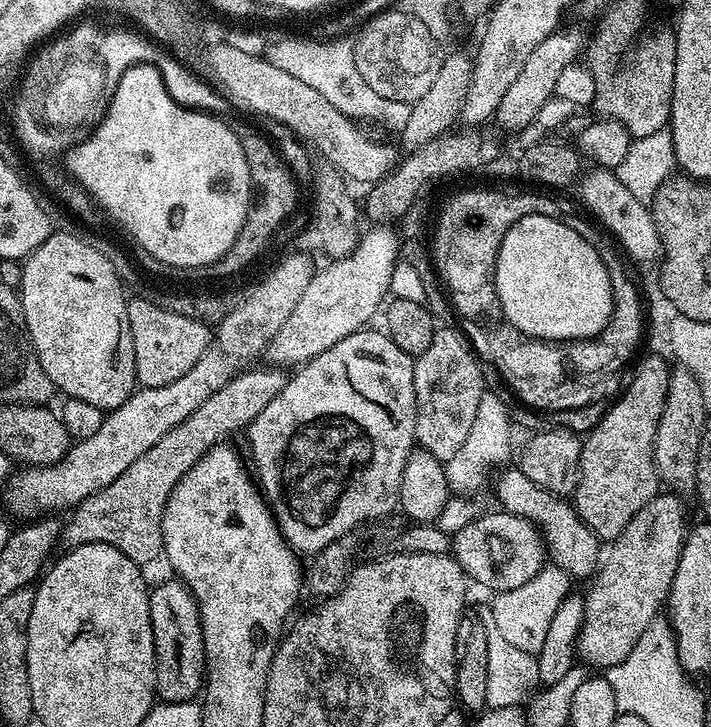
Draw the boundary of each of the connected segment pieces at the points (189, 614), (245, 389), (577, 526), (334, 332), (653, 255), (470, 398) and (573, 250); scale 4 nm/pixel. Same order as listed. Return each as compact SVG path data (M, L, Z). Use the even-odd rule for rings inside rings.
M179 578L164 580L161 584L153 583L148 593L150 602L150 622L154 630L156 647L156 691L161 701L173 704L183 700L192 700L195 692L199 693L206 684L206 661L204 659L204 631L200 607L188 585Z
M252 366L240 372L230 382L226 382L226 386L222 386L222 390L218 390L218 394L210 394L210 398L206 398L206 402L202 402L202 406L198 406L198 410L194 410L194 414L190 414L190 418L186 418L186 422L174 426L174 430L170 430L170 434L158 438L158 442L154 442L154 446L150 446L150 450L146 450L146 454L142 454L142 458L138 458L138 462L134 462L123 474L118 474L118 478L114 478L114 482L110 482L110 486L98 490L93 496L87 496L85 500L81 500L79 504L75 505L74 511L71 513L71 515L73 514L72 521L69 524L65 523L62 528L63 543L68 546L109 544L122 550L126 554L126 558L130 558L141 566L147 566L151 560L161 559L164 551L164 511L176 483L214 445L227 441L231 432L236 432L239 428L240 431L247 429L254 417L262 410L266 410L269 402L280 393L282 386L286 386L289 373L283 367L256 367L260 366Z
M518 466L505 467L496 480L496 496L501 500L503 511L513 512L516 516L525 516L540 529L545 541L546 552L551 563L562 568L572 578L583 574L587 568L597 565L601 555L601 541L580 521L580 515L567 499L561 498L546 489L538 487Z
M386 225L374 226L372 227L374 229L368 231L367 234L365 231L359 237L359 244L352 249L350 256L337 257L330 262L332 264L324 267L321 271L319 269L313 273L308 286L306 286L303 294L299 296L294 310L291 311L289 318L286 318L282 330L266 349L266 354L273 359L271 360L273 363L286 368L299 366L317 357L318 354L324 353L330 346L340 342L342 338L359 332L366 325L369 325L366 323L375 314L382 297L387 297L389 293L390 277L400 254L400 240L395 229L384 226Z
M599 166L593 168L593 172L585 171L579 177L581 202L593 212L591 215L611 233L615 243L623 249L629 261L632 259L637 260L640 264L652 264L656 259L661 259L662 241L658 226L652 217L651 207L645 201L630 194L629 190L626 190L626 186L617 178L615 171Z
M437 327L426 350L414 360L414 394L416 395L416 444L434 454L441 462L454 458L462 449L478 413L479 399L486 391L481 361L467 339L452 328Z
M534 212L518 218L499 237L500 249L496 257L494 283L498 308L504 311L503 319L539 340L588 340L597 336L614 315L612 287L608 265L599 250L571 223L559 220L559 215Z

